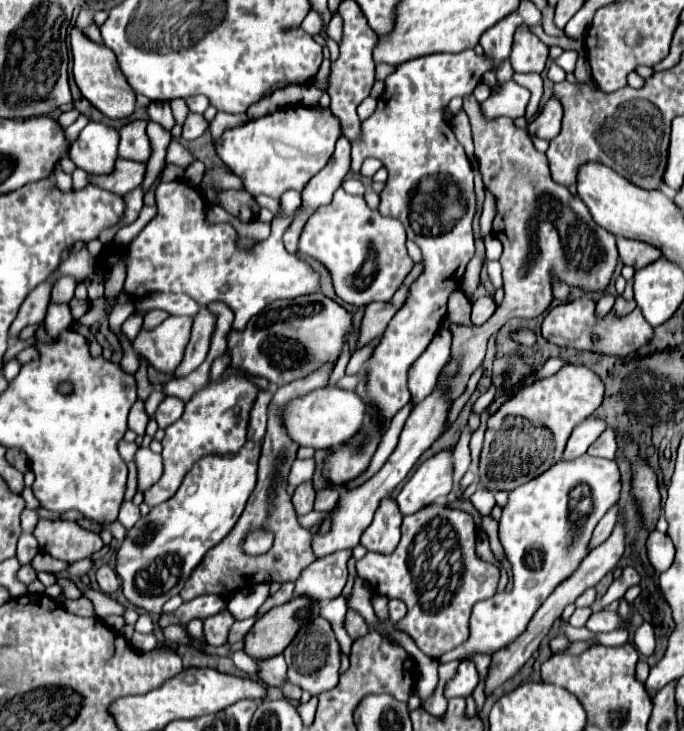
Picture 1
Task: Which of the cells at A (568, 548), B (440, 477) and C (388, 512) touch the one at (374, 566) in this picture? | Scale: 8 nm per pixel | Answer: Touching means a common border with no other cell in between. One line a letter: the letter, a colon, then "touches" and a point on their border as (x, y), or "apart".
A: touches (469, 627)
B: touches (424, 506)
C: touches (396, 545)

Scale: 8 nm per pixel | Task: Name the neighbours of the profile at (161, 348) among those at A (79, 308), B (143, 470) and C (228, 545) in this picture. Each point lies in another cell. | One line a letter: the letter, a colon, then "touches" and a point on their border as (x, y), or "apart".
A: apart
B: apart
C: apart

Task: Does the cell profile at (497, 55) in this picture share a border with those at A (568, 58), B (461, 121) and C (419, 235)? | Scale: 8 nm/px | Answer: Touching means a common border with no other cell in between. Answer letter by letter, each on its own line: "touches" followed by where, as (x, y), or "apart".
A: apart
B: apart
C: touches (489, 59)

